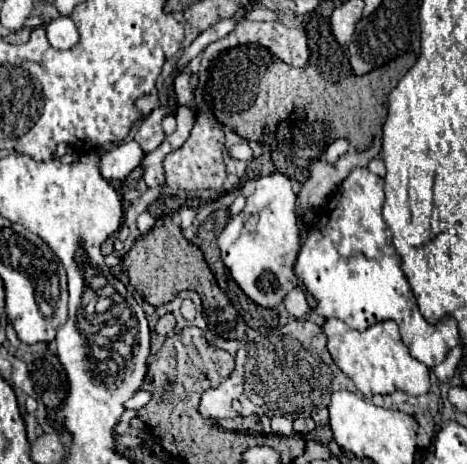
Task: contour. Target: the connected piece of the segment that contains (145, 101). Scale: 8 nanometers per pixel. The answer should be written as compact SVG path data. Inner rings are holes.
M148 93L148 95L142 95L138 101L136 101L136 107L138 111L142 113L142 117L148 117L154 109L158 109L158 93Z

